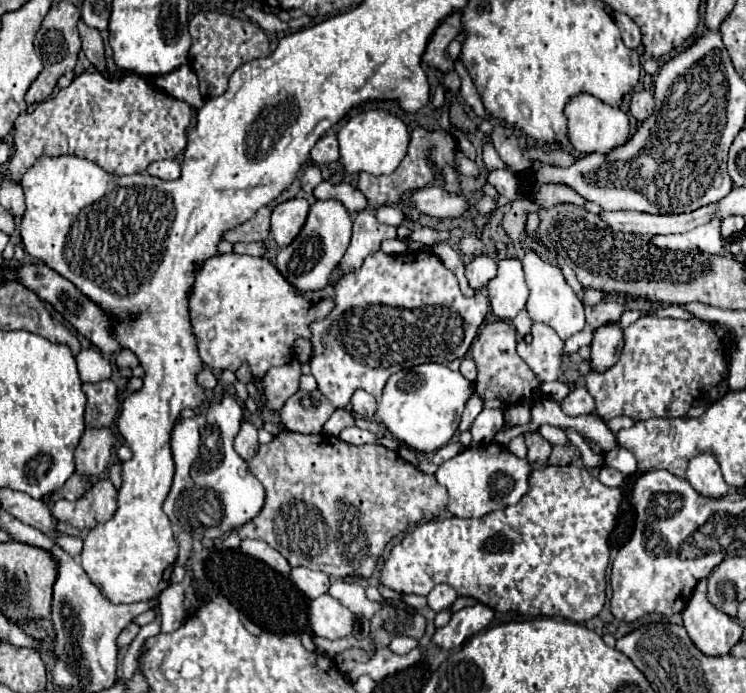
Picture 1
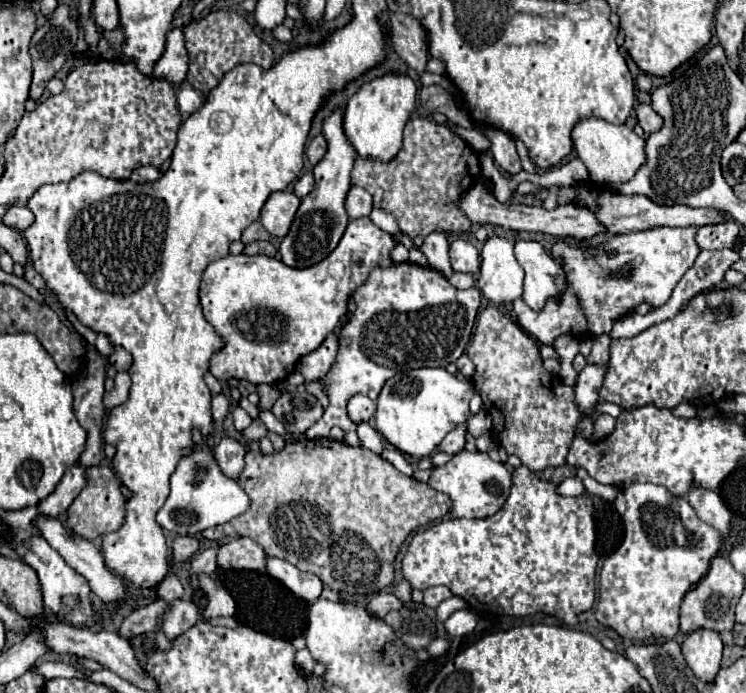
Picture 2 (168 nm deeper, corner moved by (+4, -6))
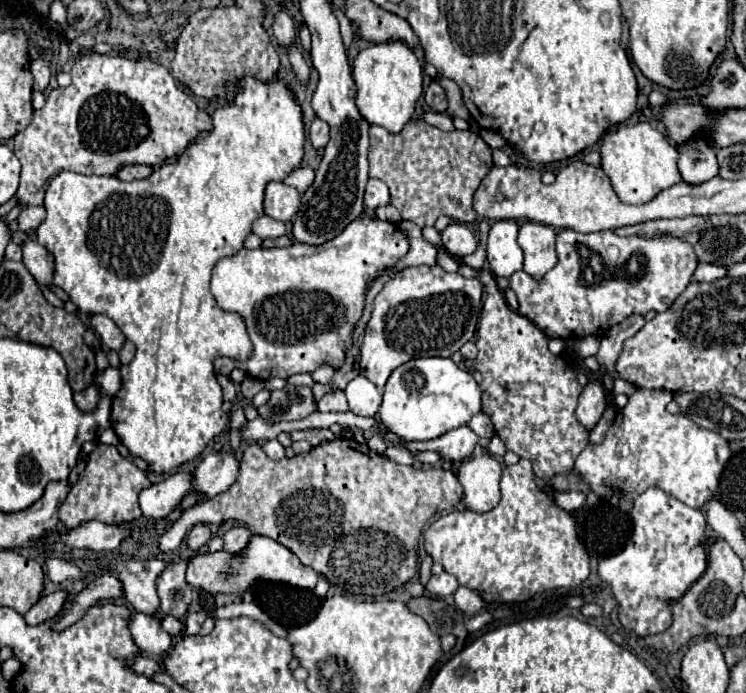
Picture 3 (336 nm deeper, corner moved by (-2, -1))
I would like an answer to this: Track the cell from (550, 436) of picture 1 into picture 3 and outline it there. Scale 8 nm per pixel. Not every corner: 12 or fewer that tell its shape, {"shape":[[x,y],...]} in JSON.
{"shape":[[636,389],[574,473],[622,511],[648,487],[700,509],[728,441]]}

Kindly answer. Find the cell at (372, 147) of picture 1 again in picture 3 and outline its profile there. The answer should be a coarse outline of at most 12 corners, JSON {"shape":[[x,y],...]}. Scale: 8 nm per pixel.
{"shape":[[396,39],[362,49],[358,111],[398,133],[422,95],[422,65]]}

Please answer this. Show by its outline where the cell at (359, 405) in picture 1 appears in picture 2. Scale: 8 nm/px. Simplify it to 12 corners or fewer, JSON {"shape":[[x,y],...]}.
{"shape":[[364,394],[348,402],[348,416],[356,424],[368,422],[376,404]]}

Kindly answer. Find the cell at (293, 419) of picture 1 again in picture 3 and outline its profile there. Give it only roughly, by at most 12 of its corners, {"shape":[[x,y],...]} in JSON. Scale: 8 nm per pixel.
{"shape":[[310,387],[272,391],[258,415],[268,423],[298,421],[316,411]]}

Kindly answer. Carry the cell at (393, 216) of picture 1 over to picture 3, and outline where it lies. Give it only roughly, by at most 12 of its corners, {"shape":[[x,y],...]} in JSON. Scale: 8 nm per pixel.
{"shape":[[391,204],[378,207],[376,217],[394,224],[402,221]]}

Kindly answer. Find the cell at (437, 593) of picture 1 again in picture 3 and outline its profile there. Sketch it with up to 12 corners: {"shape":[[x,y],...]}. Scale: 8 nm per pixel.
{"shape":[[442,571],[426,583],[430,595],[446,597],[458,589],[454,575]]}

